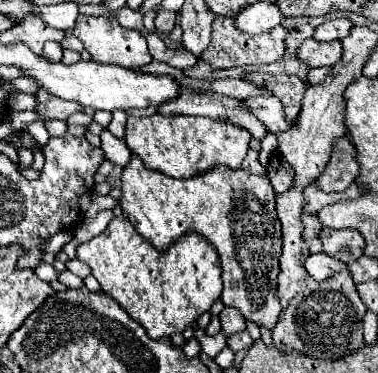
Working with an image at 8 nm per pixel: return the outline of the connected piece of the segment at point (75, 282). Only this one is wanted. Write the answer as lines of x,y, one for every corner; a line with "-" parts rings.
63,270
63,272
59,272
59,278
57,278
63,286
67,286
67,288
81,288
83,286
83,280
79,278
79,276
75,276
75,274
71,274
69,270

